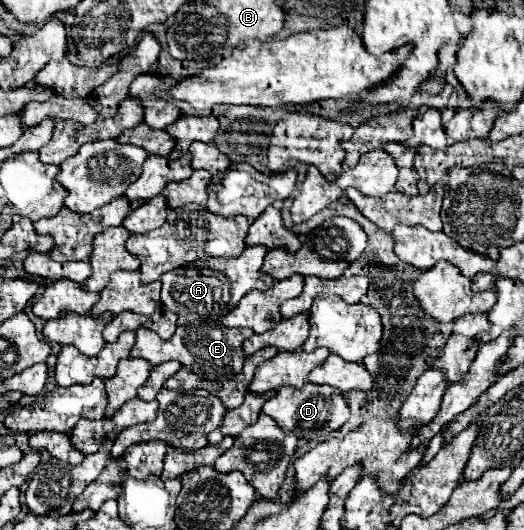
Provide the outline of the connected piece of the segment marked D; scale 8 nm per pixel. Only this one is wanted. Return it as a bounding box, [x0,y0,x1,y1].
[264,384,350,440]

